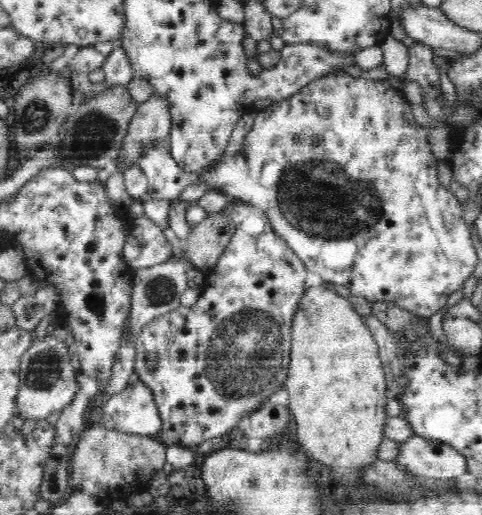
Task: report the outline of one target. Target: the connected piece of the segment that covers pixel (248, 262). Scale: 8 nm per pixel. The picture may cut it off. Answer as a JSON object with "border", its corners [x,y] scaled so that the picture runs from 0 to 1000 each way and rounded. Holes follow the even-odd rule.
{"border":[[[477,388],[454,412],[425,410],[417,400],[407,396],[388,404],[384,414],[388,433],[396,443],[421,433],[421,429],[436,427],[440,419],[454,421],[471,429],[483,441],[483,458],[465,491],[448,509],[448,515],[432,526],[425,540],[425,550],[417,559],[417,573],[398,596],[380,596],[378,592],[361,604],[353,604],[346,612],[324,616],[315,625],[307,627],[288,652],[284,672],[280,674],[278,689],[278,720],[282,722],[282,736],[295,744],[320,781],[332,802],[336,819],[340,821],[340,860],[346,864],[378,866],[380,870],[407,872],[419,860],[436,856],[436,852],[461,852],[469,845],[477,845],[490,829],[508,829],[519,810],[527,810],[533,798],[539,798],[552,784],[587,777],[591,771],[591,744],[595,742],[598,718],[602,707],[604,685],[604,650],[606,650],[606,623],[616,604],[616,590],[633,569],[635,550],[635,520],[622,505],[614,503],[614,493],[606,489],[581,464],[556,433],[556,423],[539,404],[515,398],[510,392],[498,388]],[[307,683],[328,683],[332,687],[332,713],[330,722],[315,734],[303,722],[301,691]]]}

